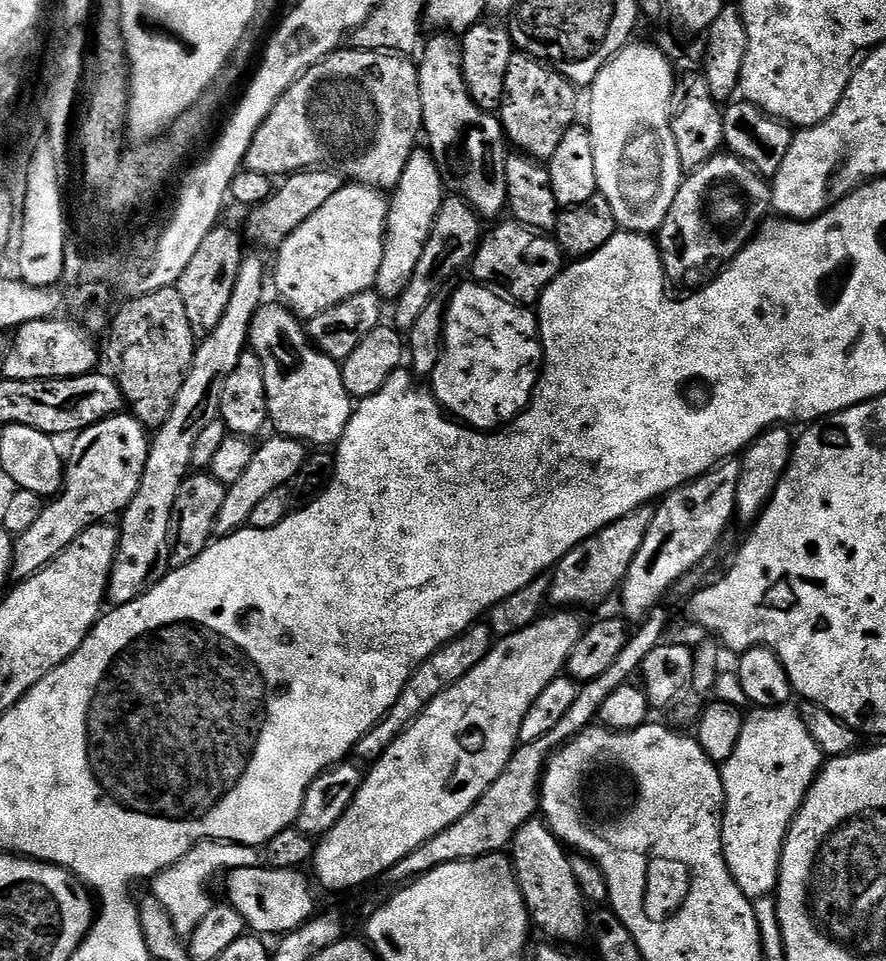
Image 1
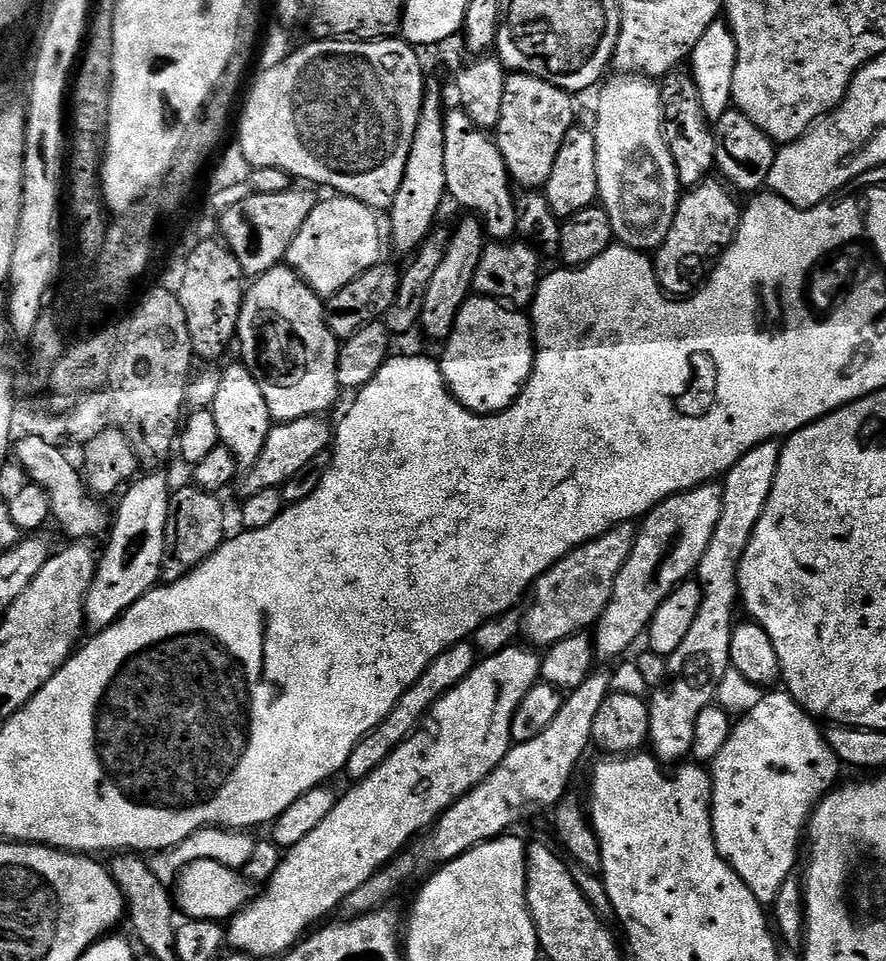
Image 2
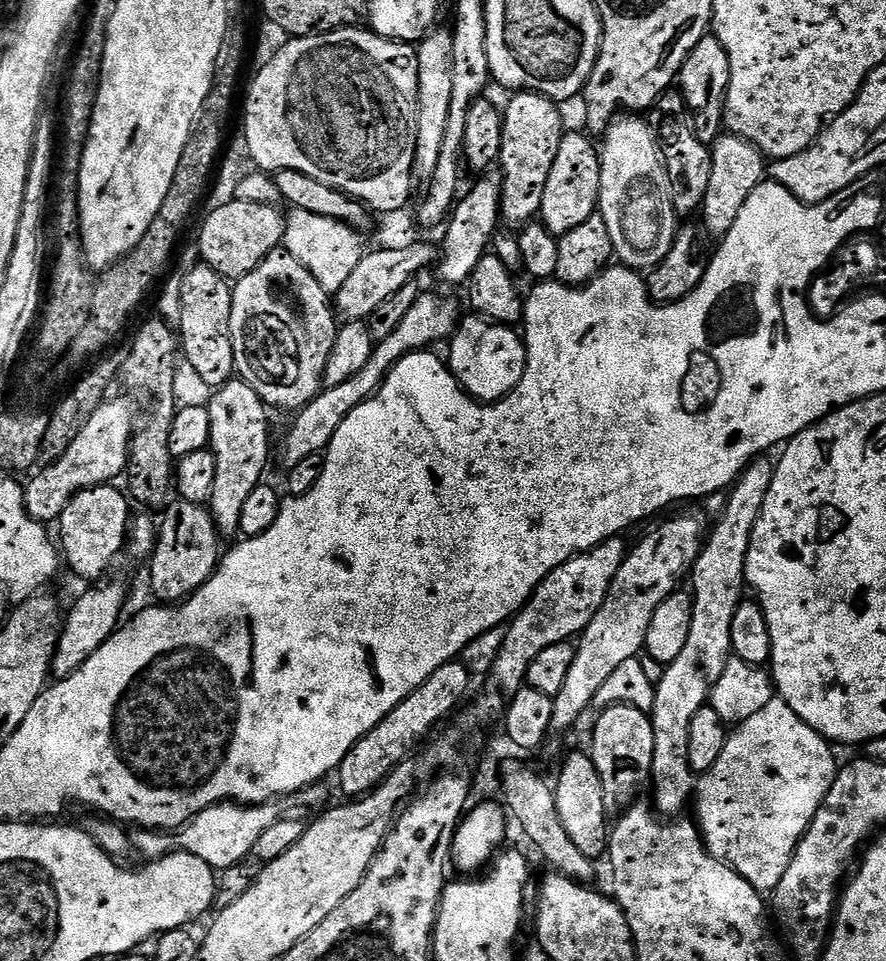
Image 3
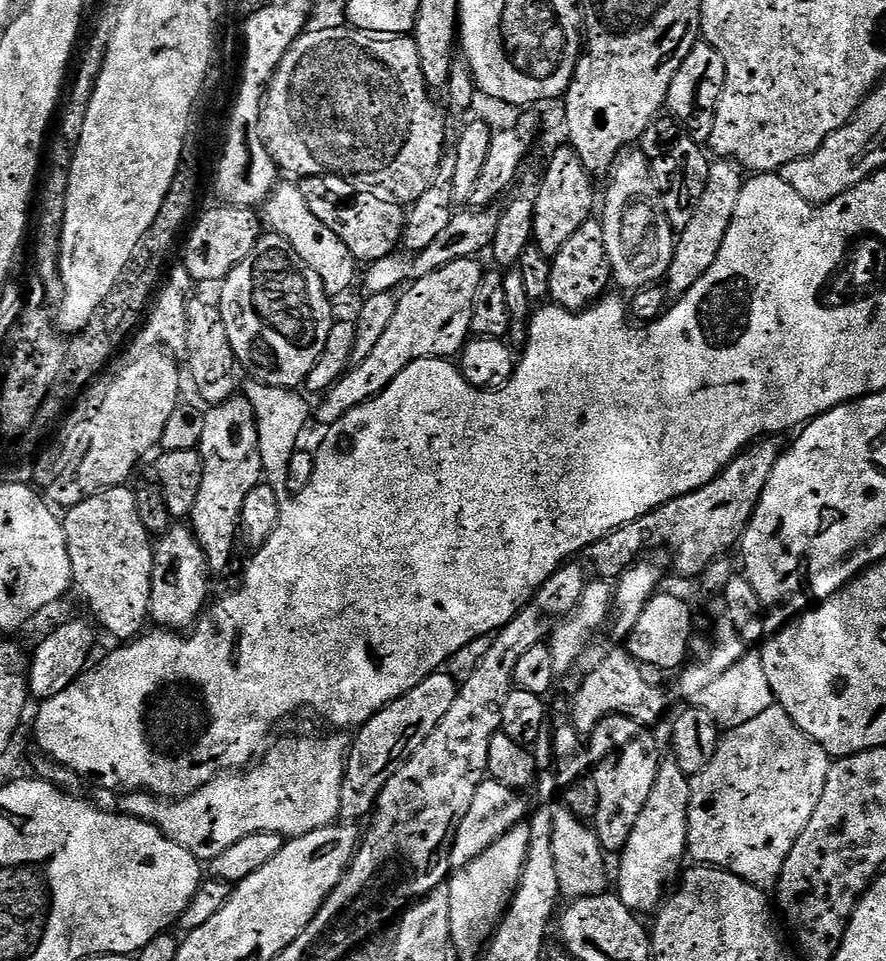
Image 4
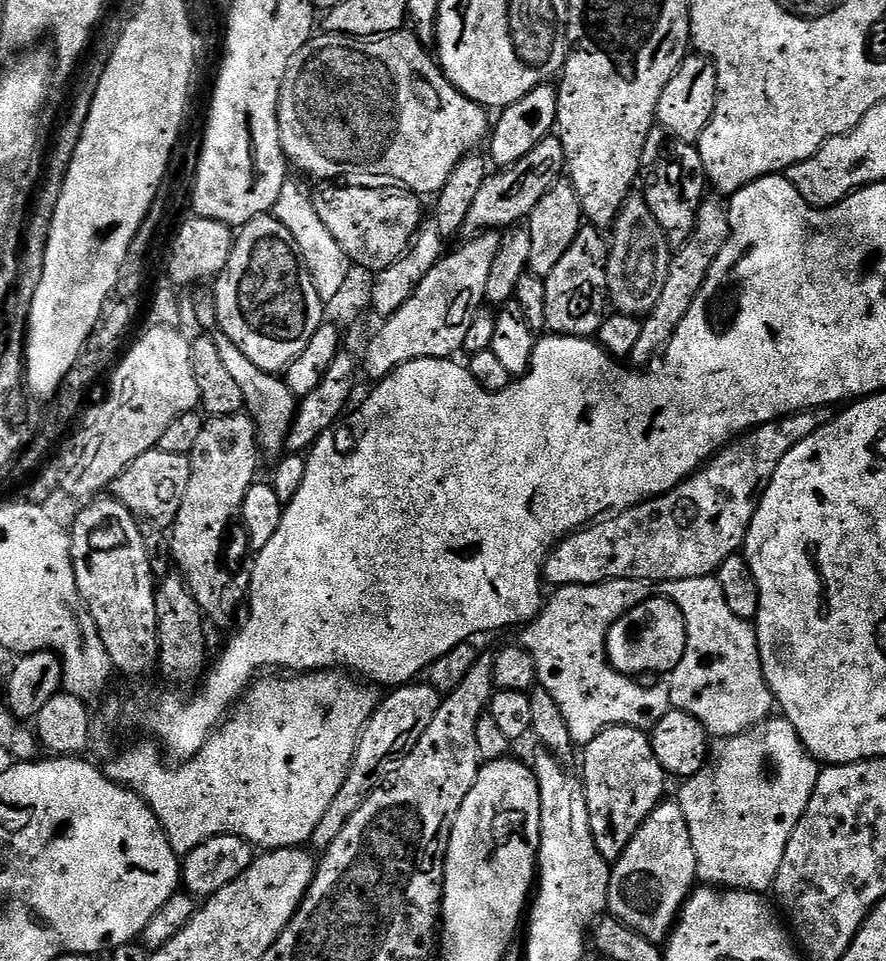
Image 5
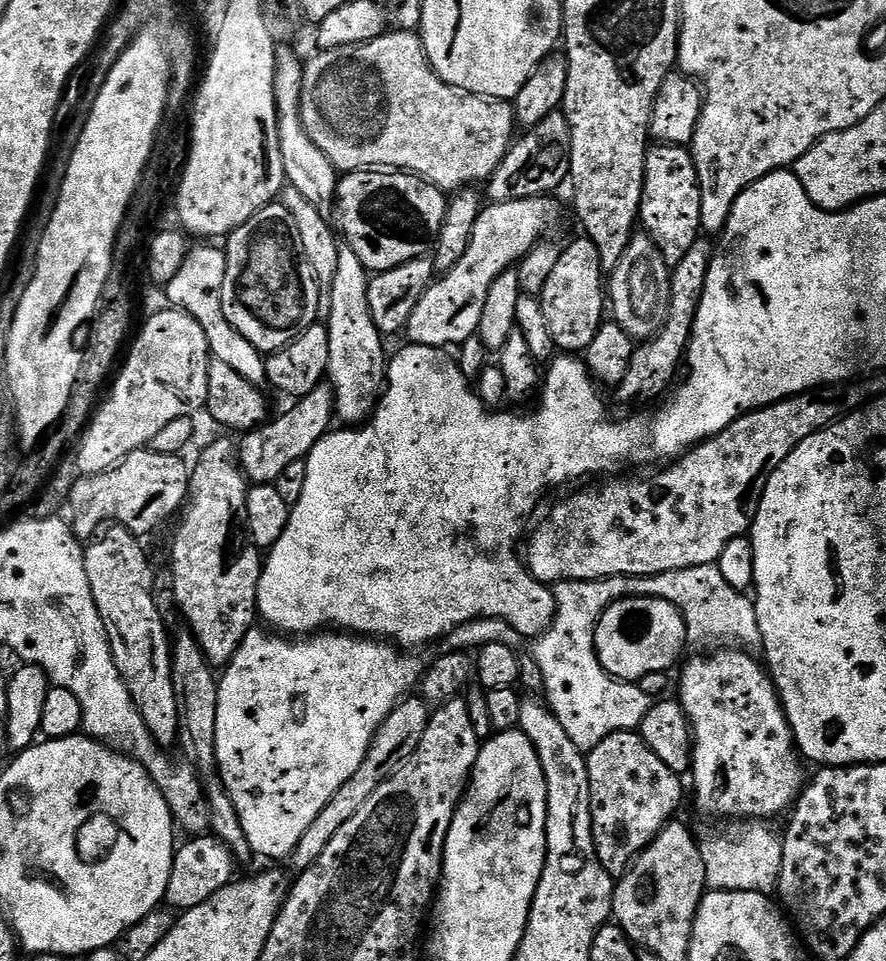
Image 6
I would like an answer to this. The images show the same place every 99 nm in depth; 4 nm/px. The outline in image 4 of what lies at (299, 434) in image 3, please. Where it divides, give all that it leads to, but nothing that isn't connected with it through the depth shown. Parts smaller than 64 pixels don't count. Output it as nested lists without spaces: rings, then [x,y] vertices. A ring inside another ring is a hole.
[[[476,258],[450,262],[450,266],[442,266],[442,270],[434,270],[434,274],[426,274],[426,278],[407,285],[400,296],[398,310],[394,310],[390,327],[374,345],[366,362],[345,372],[337,384],[323,393],[321,400],[324,401],[314,408],[315,423],[327,426],[338,422],[350,410],[386,390],[386,386],[390,386],[390,382],[394,382],[394,378],[415,360],[455,357],[470,339],[474,294],[485,274],[480,262]]]

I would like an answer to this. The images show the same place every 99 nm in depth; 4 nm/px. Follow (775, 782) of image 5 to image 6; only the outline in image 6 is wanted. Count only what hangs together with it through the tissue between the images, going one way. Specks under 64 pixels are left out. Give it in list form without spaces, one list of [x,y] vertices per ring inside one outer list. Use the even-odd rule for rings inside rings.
[[[740,818],[728,822],[717,836],[700,844],[700,853],[706,866],[706,882],[714,892],[763,892],[777,891],[782,870],[784,842],[781,833],[771,828],[771,823],[756,818]]]

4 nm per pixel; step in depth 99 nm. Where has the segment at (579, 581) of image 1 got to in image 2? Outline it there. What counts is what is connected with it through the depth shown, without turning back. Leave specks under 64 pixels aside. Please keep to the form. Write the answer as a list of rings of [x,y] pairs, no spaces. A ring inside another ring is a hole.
[[[635,523],[620,524],[602,533],[598,539],[575,548],[569,556],[561,558],[555,566],[536,579],[536,597],[532,600],[532,609],[524,616],[522,629],[523,639],[528,639],[525,641],[533,649],[546,650],[562,638],[583,633],[595,625],[610,602],[614,582],[622,566],[626,566],[634,550],[637,531]]]

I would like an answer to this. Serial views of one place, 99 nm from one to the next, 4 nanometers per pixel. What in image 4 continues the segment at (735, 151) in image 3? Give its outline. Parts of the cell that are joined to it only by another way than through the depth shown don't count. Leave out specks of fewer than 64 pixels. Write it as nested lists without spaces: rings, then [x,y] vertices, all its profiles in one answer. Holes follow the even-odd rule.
[[[716,158],[709,163],[702,202],[698,202],[698,210],[694,210],[694,218],[690,218],[686,230],[676,236],[676,249],[666,277],[666,292],[669,297],[686,295],[690,286],[694,286],[694,282],[698,282],[698,278],[702,278],[706,270],[710,270],[710,266],[714,266],[714,258],[718,258],[718,250],[722,250],[722,242],[726,242],[726,230],[730,230],[734,206],[738,206],[745,179],[744,169],[732,160]]]

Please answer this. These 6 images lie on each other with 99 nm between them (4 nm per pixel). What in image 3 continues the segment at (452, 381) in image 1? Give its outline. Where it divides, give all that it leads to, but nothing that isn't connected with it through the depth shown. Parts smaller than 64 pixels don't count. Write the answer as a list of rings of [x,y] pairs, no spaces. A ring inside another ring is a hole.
[[[469,315],[469,320],[461,319],[447,345],[446,363],[452,369],[460,387],[474,400],[495,402],[522,382],[522,374],[528,365],[528,349],[521,333],[506,324],[493,324],[483,316]]]

